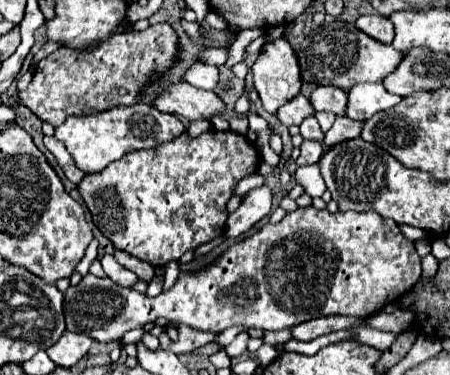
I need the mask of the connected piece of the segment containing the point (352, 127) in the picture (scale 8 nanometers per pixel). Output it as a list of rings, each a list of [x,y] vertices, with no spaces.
[[[336,117],[330,131],[324,135],[324,151],[334,147],[336,143],[344,143],[348,139],[360,137],[360,131],[362,131],[362,121],[352,121],[348,117]]]

